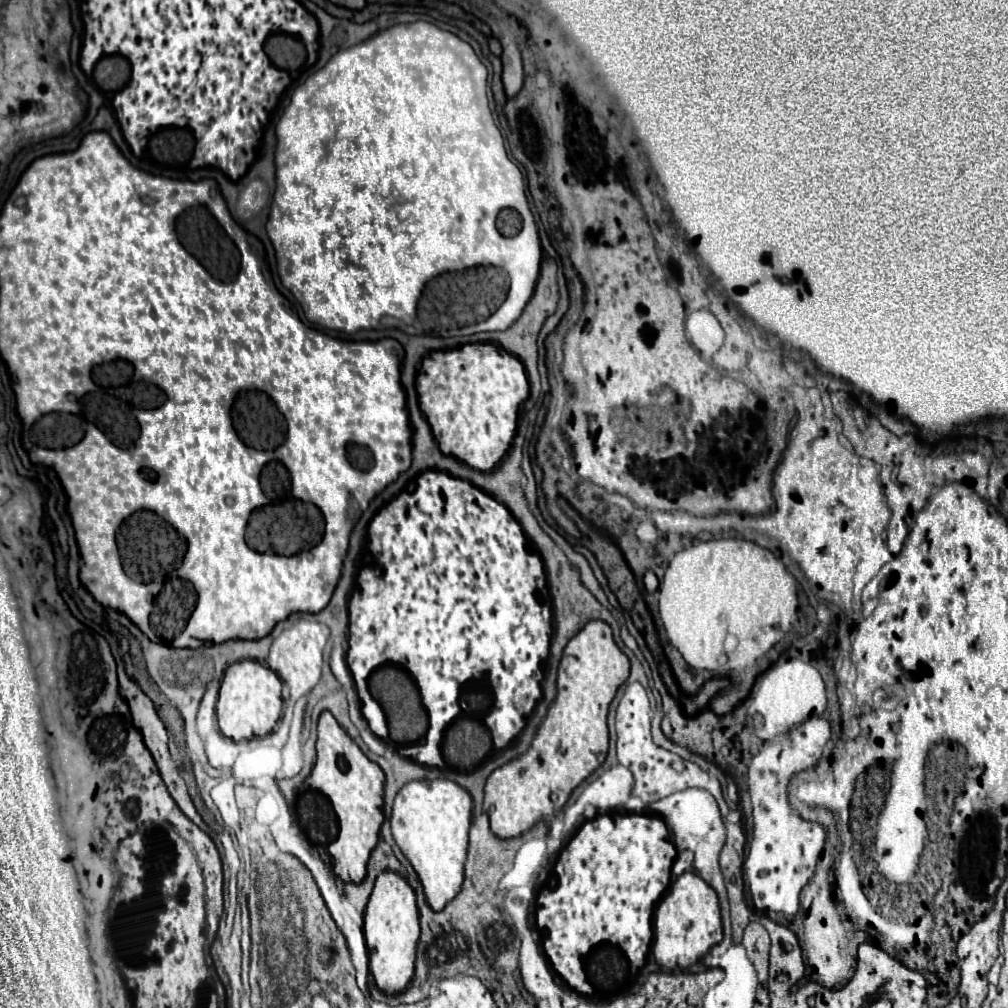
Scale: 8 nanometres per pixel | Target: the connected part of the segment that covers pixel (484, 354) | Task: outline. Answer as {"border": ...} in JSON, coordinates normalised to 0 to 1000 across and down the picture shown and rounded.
{"border":[[[459,341],[451,347],[430,349],[420,357],[420,365],[414,373],[416,403],[422,409],[430,433],[436,440],[436,446],[443,452],[449,452],[457,458],[463,458],[467,464],[477,468],[487,468],[493,464],[505,446],[511,427],[515,403],[525,395],[525,377],[517,357],[491,341]]]}

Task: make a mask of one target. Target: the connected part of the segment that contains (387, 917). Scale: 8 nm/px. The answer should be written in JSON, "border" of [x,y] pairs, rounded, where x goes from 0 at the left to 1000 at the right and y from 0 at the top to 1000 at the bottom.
{"border":[[[394,865],[374,869],[370,887],[362,903],[362,935],[366,944],[366,962],[374,980],[382,986],[398,986],[412,966],[412,938],[416,933],[416,905],[412,899],[410,881]]]}

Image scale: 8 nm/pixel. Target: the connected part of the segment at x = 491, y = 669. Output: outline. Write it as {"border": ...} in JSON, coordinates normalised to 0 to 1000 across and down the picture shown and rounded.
{"border":[[[424,466],[414,472],[410,488],[398,488],[368,516],[366,548],[372,560],[358,565],[346,597],[346,665],[350,671],[366,671],[374,661],[390,657],[410,671],[396,661],[382,661],[366,671],[370,691],[363,685],[357,694],[358,708],[370,728],[380,736],[385,737],[388,732],[392,738],[404,740],[420,732],[426,722],[422,732],[428,740],[436,742],[441,722],[451,712],[465,710],[487,724],[491,744],[513,736],[523,710],[537,692],[539,659],[545,653],[549,627],[549,605],[537,550],[533,550],[533,544],[525,538],[503,502],[457,474],[449,474],[438,466]]]}

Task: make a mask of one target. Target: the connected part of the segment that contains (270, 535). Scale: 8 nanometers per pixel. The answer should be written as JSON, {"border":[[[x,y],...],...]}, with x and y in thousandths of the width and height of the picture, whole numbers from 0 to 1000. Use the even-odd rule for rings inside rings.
{"border":[[[285,496],[281,500],[267,500],[267,502],[255,504],[247,514],[243,538],[249,546],[259,548],[259,550],[293,552],[297,548],[303,548],[314,542],[320,534],[320,528],[322,528],[322,520],[314,504],[305,506],[305,502],[287,502],[287,496]],[[307,510],[311,512],[309,520],[307,520]]]}

